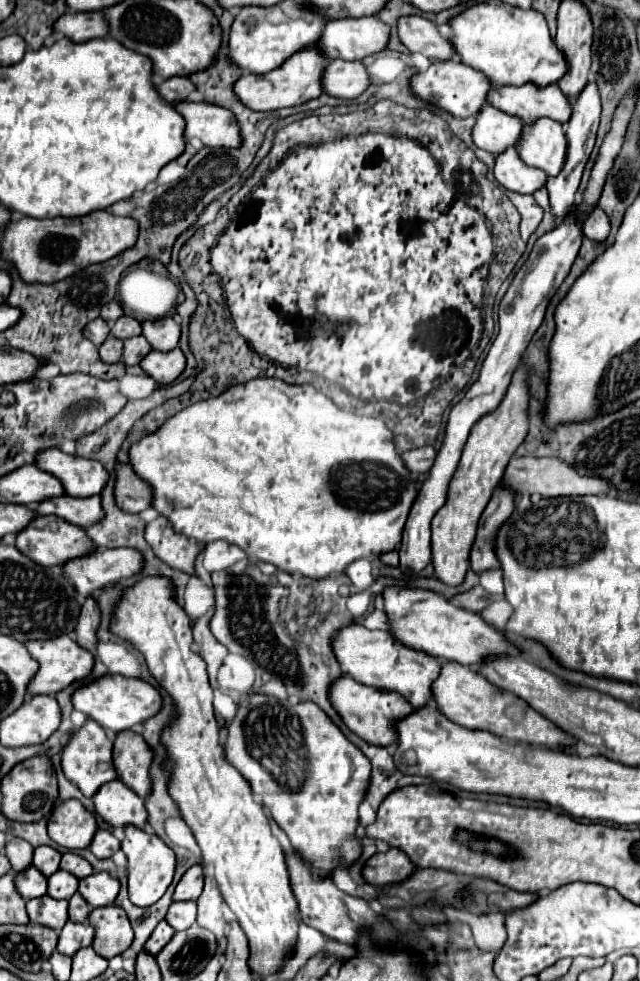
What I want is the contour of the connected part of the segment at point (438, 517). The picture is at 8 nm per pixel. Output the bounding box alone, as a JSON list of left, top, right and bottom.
[432,365,528,585]

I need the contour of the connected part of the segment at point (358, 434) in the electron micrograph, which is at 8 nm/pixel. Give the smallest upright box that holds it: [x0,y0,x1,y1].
[128,377,418,579]

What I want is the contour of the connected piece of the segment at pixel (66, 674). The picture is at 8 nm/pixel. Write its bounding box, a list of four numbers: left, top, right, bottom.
[24,635,94,695]

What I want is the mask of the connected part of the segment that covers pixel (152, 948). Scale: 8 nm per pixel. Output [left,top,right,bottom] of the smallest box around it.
[144,921,174,953]

